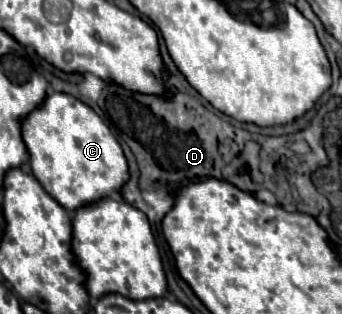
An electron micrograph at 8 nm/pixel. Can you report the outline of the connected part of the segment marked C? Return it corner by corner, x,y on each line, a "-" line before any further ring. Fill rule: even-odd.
56,92
46,96
44,104
22,122
22,134
36,180
66,210
106,198
130,178
126,156
110,128
90,106
70,94

